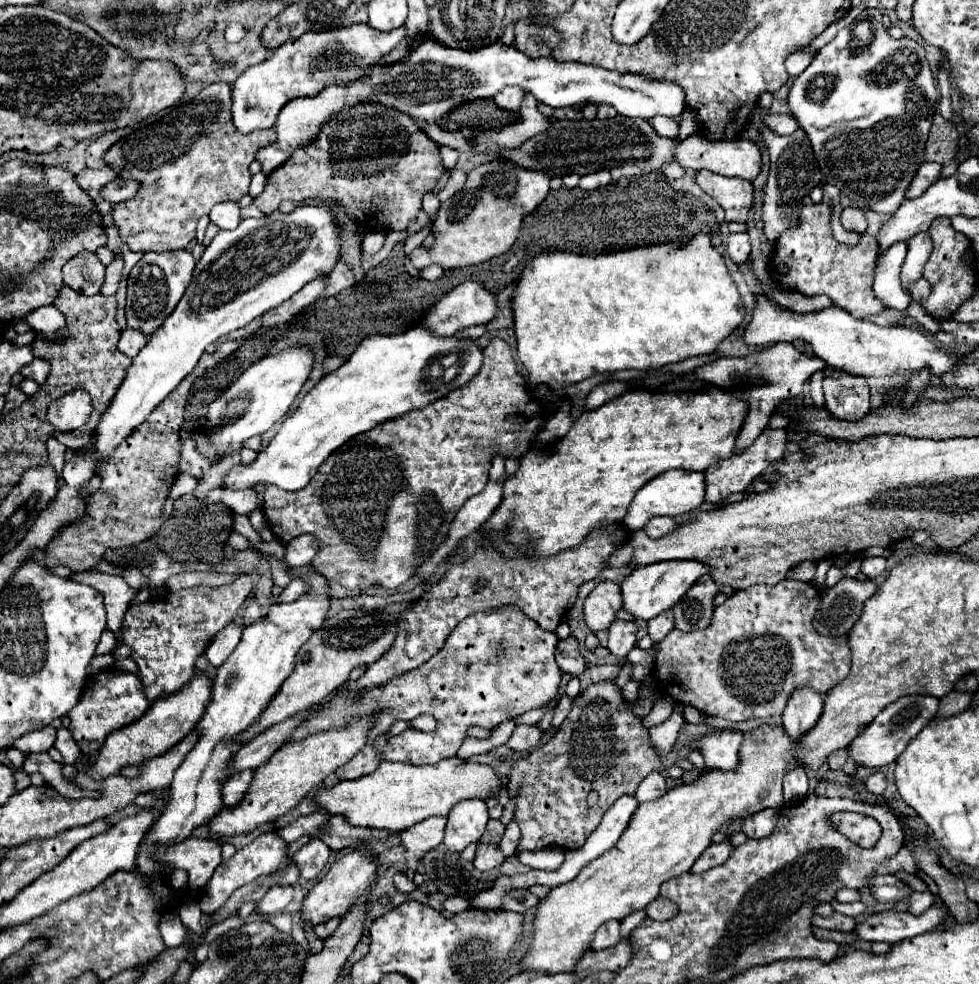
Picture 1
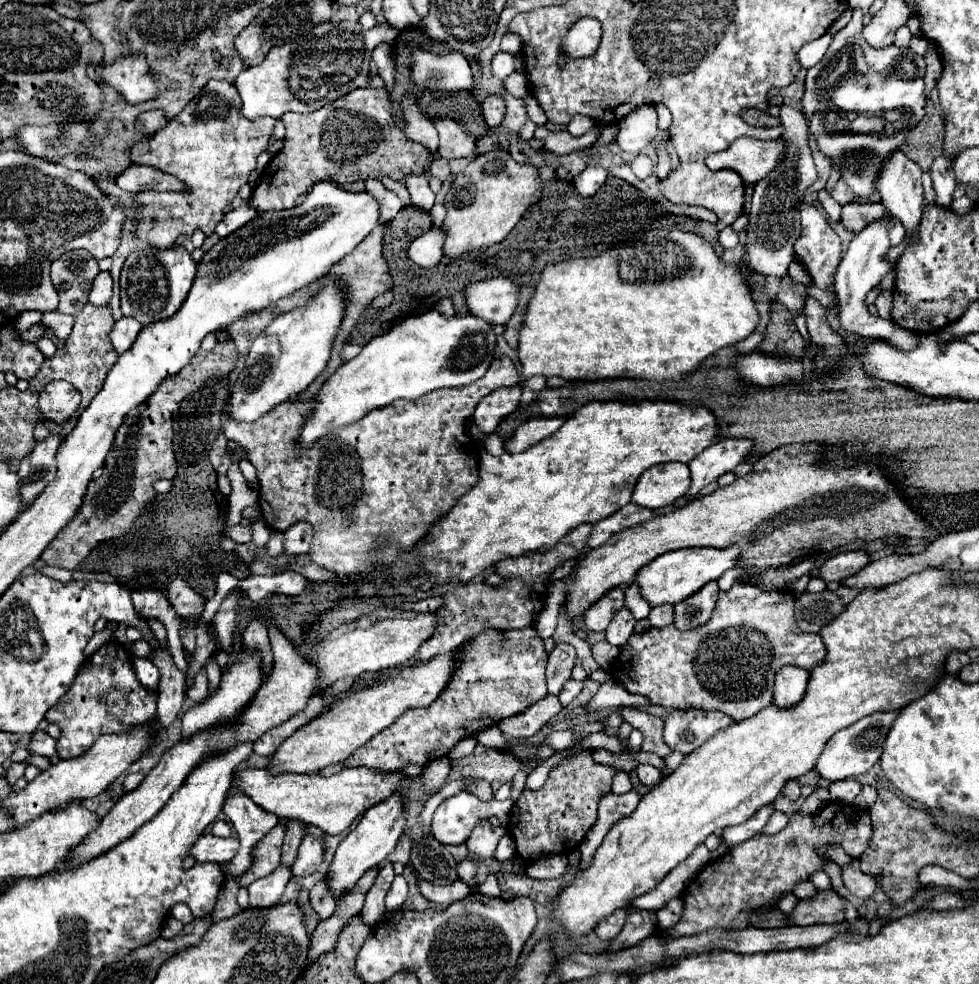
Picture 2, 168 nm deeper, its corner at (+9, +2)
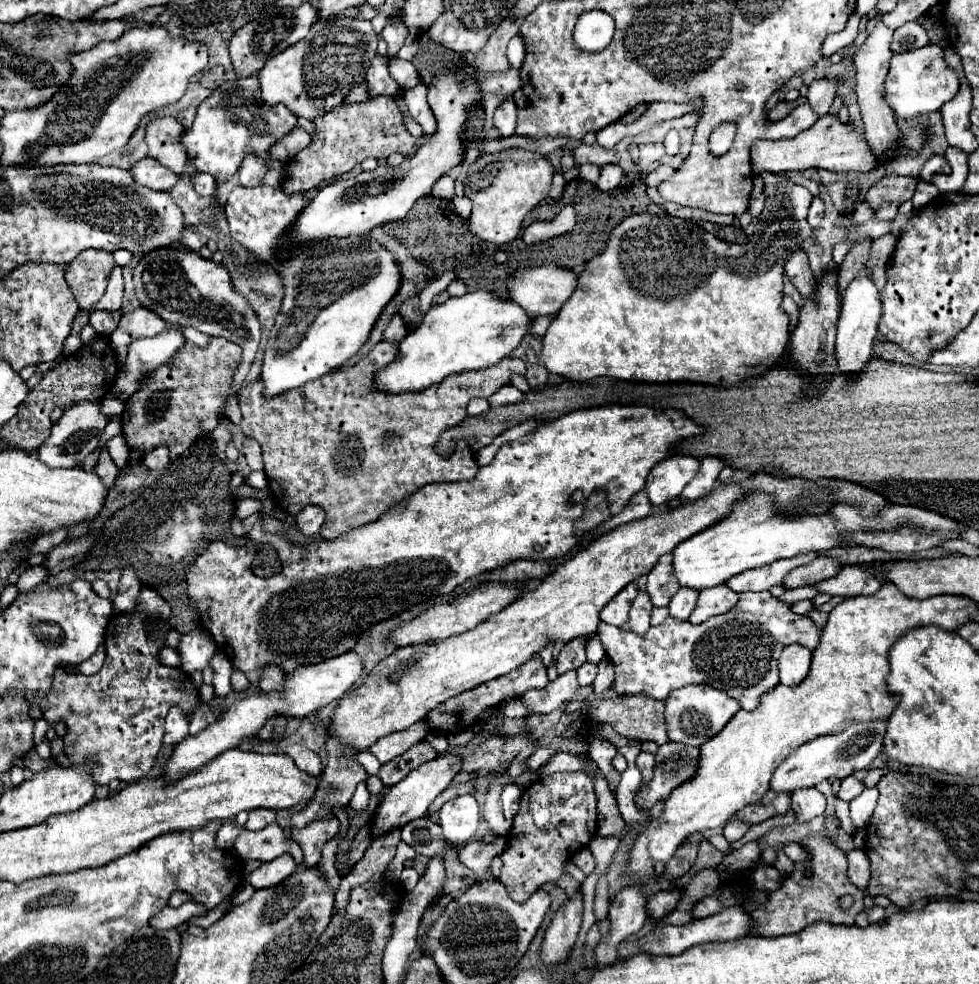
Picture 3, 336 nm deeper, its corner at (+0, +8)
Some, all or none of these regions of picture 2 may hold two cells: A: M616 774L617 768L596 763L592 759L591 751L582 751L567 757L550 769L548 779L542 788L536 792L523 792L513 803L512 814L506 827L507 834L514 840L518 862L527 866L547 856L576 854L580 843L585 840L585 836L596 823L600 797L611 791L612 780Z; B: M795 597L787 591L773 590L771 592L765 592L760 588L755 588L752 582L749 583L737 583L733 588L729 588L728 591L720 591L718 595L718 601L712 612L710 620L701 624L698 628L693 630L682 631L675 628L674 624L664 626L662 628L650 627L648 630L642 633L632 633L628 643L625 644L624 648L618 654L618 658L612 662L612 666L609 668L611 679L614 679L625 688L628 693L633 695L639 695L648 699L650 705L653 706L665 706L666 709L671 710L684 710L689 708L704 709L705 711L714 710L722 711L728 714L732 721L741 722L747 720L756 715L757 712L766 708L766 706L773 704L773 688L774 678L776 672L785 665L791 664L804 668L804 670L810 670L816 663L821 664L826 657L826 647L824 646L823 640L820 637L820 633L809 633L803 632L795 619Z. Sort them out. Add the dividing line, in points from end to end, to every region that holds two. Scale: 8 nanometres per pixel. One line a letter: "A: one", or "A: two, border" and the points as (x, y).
A: one
B: one

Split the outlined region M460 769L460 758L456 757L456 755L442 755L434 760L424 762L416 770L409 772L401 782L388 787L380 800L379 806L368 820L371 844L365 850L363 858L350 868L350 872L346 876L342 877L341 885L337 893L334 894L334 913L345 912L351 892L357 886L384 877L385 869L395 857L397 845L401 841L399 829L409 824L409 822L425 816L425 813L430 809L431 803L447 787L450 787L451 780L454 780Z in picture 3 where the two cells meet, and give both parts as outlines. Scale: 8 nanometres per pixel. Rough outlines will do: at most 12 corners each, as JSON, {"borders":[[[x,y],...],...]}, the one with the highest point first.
{"borders":[[[438,756],[388,787],[368,820],[372,840],[425,816],[460,772]],[[399,830],[372,840],[342,877],[334,913],[345,912],[357,886],[384,877],[395,857]]]}

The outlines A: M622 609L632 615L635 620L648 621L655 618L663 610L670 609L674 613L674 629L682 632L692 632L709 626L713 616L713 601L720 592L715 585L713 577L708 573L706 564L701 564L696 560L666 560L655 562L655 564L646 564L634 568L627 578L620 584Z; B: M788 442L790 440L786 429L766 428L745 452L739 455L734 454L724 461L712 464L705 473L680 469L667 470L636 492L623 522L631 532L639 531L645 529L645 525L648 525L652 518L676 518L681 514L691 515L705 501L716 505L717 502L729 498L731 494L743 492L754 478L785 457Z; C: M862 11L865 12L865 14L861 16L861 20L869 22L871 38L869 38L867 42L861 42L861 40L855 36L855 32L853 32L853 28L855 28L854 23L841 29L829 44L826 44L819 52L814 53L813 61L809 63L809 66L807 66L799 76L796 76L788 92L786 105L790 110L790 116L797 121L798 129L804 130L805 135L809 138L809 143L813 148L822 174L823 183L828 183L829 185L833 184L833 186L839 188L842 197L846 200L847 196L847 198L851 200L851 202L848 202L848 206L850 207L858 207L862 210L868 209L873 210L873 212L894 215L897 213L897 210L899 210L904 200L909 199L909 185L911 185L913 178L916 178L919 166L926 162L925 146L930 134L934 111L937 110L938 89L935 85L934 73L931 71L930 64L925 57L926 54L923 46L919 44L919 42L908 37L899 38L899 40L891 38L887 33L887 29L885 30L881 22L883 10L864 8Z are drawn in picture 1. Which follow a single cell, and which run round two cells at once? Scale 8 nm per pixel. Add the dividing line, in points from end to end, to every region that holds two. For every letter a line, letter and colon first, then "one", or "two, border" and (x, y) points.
A: two, border (708, 573), (701, 576), (670, 609)
B: two, border (705, 473), (704, 498), (706, 500)
C: one

